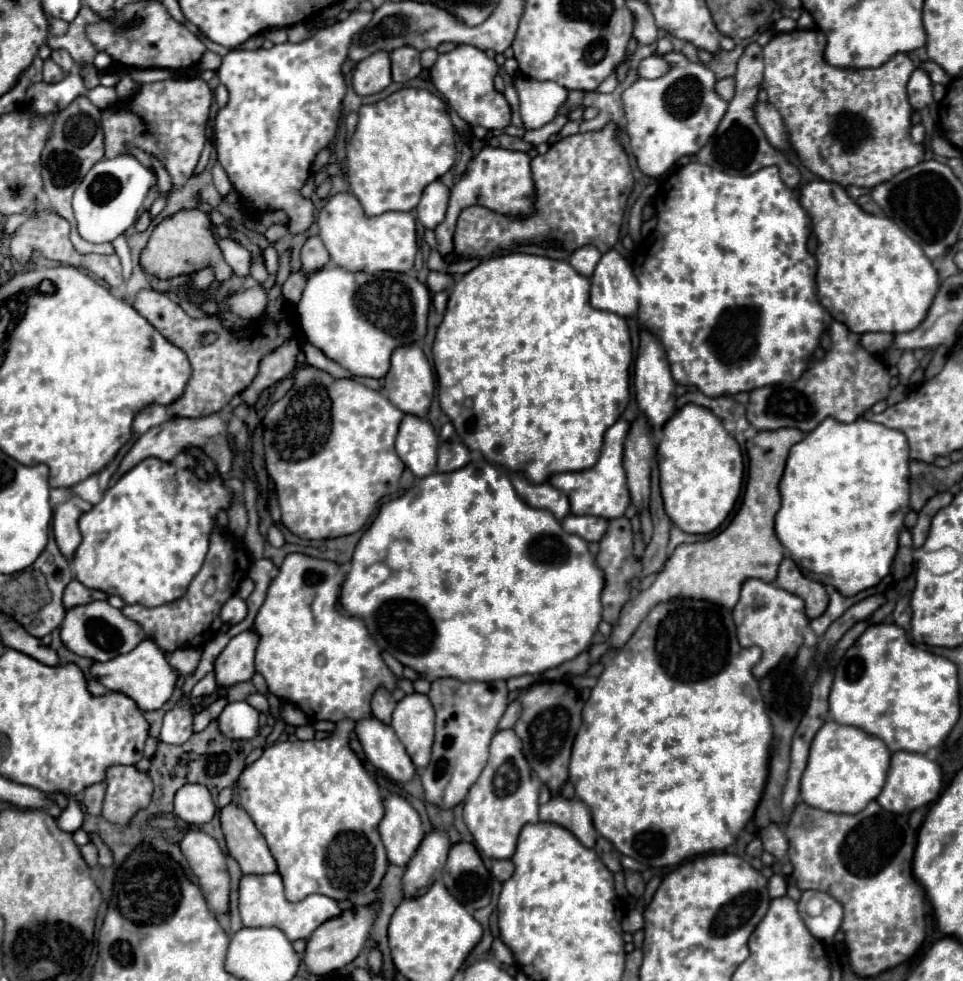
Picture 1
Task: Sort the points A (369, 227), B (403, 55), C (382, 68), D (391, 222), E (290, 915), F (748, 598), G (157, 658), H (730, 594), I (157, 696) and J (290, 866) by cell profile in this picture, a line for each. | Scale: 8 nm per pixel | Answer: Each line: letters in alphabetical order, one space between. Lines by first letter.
A D
B
C
E
F
G I
H
J

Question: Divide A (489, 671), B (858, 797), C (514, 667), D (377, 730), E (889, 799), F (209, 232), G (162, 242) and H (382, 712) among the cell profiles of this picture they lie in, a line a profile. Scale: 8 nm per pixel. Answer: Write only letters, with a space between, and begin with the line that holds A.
A C
B
D
E
F G
H

